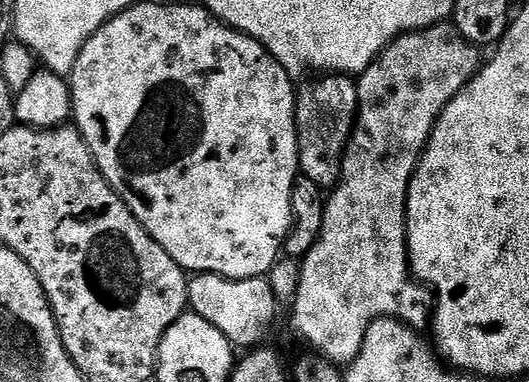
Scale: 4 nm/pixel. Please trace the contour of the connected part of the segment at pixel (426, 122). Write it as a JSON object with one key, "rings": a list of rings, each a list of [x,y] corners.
{"rings":[[[443,22],[433,24],[431,28],[419,28],[413,32],[403,32],[395,37],[386,48],[384,48],[371,64],[366,67],[365,72],[357,77],[358,86],[358,118],[354,126],[354,134],[346,145],[346,155],[342,158],[342,179],[329,193],[325,201],[326,209],[322,219],[322,229],[318,235],[318,241],[312,246],[308,255],[301,257],[298,269],[298,294],[292,301],[294,307],[294,328],[311,344],[317,355],[333,362],[338,366],[345,366],[360,354],[360,346],[364,342],[364,334],[372,322],[376,322],[385,316],[395,317],[415,330],[422,330],[422,327],[429,325],[432,320],[432,296],[419,281],[415,280],[410,271],[410,253],[406,251],[406,195],[410,180],[414,177],[414,170],[418,166],[418,158],[422,155],[426,141],[430,138],[430,130],[433,128],[438,115],[444,110],[444,106],[456,95],[466,83],[478,73],[480,59],[478,60],[479,49],[470,41],[465,40],[458,33],[453,23]]]}

